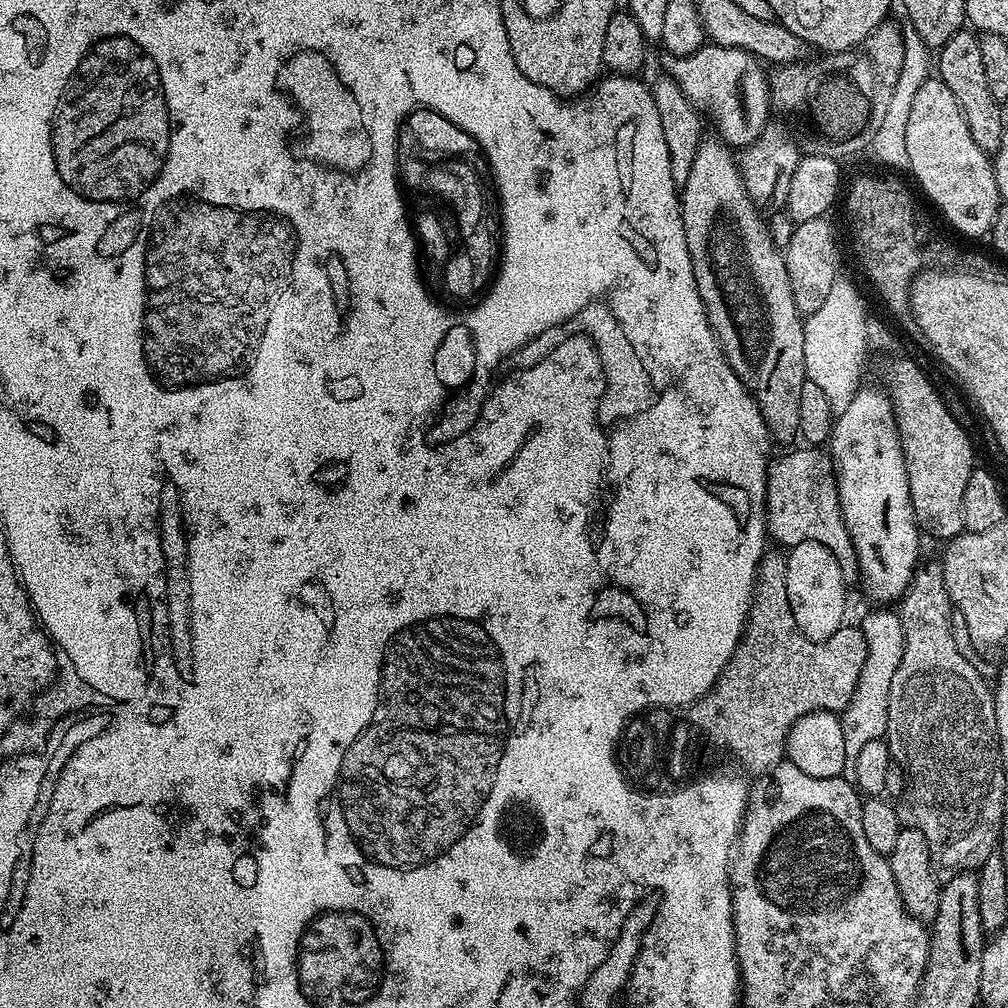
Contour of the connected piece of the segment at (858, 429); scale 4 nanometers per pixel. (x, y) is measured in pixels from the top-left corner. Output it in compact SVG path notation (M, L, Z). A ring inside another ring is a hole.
M862 386L854 394L854 402L850 402L850 406L846 406L846 410L842 410L840 416L835 417L832 425L832 438L830 441L830 455L832 465L836 471L836 485L838 486L838 498L840 499L840 509L842 510L842 518L846 522L846 530L850 534L850 538L854 542L854 550L856 551L856 566L858 569L859 579L864 579L864 592L873 600L873 605L888 606L893 602L899 601L907 592L908 587L912 585L912 574L918 567L920 556L920 539L922 533L919 524L916 523L916 515L914 514L914 506L910 502L910 486L908 485L908 471L906 470L906 458L902 450L902 442L900 441L900 431L896 425L896 415L892 409L892 399L888 396L887 391L883 387L868 388Z

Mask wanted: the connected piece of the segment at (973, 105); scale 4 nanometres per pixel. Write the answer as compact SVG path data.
M961 30L951 36L938 50L934 60L934 68L938 71L938 79L950 86L950 94L958 102L962 114L966 118L966 126L970 126L970 135L974 143L982 146L982 150L994 154L998 146L1002 146L1002 130L1006 127L1006 120L1000 113L1001 101L990 94L990 85L986 83L986 69L982 67L982 46L979 35L972 30Z

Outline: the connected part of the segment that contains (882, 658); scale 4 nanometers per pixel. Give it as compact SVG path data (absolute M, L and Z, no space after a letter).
M872 610L864 621L858 624L868 643L868 657L862 666L858 686L854 690L851 702L844 707L841 726L845 735L846 754L849 758L858 754L866 742L881 739L888 730L888 703L890 702L890 678L898 670L896 656L892 656L892 610Z

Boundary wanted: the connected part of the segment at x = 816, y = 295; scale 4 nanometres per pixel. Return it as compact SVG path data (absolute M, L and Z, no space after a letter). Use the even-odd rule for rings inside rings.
M822 216L799 221L787 248L783 249L786 274L790 274L790 290L794 294L794 306L798 306L804 318L814 314L814 310L826 302L830 286L834 286L838 278L839 272L836 271L840 268L840 248L836 245L836 232L830 221Z

